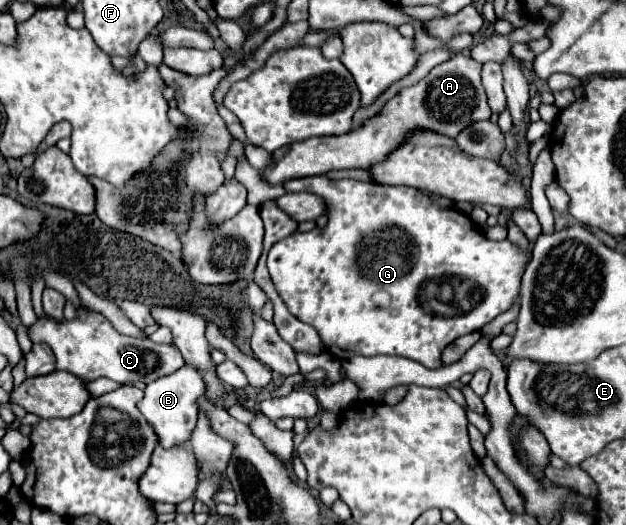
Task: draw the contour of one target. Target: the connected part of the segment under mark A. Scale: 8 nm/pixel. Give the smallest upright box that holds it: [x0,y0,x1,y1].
[261,53,491,185]

